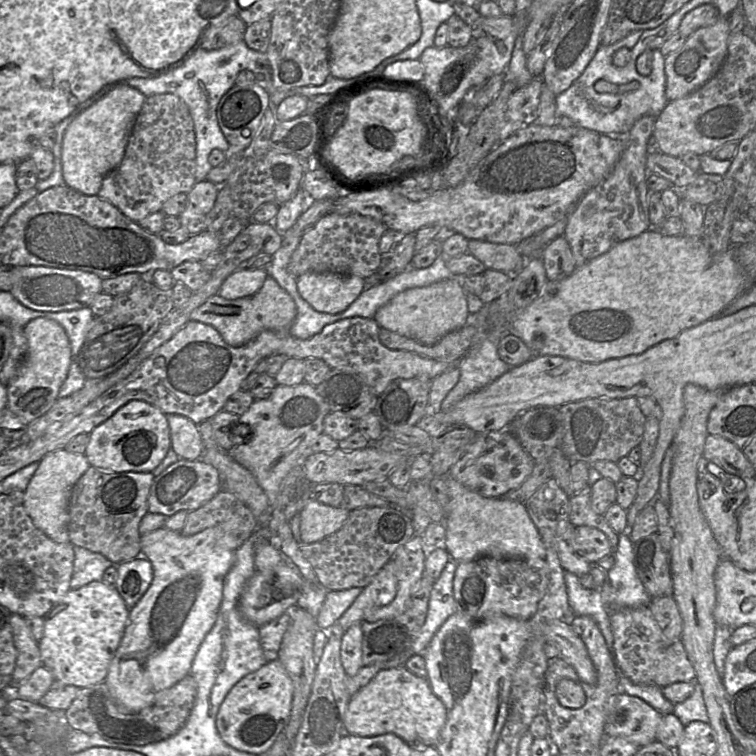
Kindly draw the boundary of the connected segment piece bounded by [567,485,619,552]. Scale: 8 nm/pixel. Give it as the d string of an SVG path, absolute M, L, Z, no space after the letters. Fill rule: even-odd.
M589 485L569 498L569 513L567 519L576 526L591 526L602 531L612 548L612 552L618 545L619 535L611 528L603 515L594 512L590 506Z

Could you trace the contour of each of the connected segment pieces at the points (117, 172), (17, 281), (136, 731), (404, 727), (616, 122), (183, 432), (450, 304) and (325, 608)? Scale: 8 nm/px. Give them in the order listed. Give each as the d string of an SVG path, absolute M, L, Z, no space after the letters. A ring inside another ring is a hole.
M170 93L156 94L147 97L145 99L143 106L136 117L130 138L126 146L123 160L116 169L114 169L104 177L101 188L97 196L110 202L113 206L119 209L127 218L138 223L147 216L149 216L150 214L153 214L155 212L160 212L163 204L173 196L180 193L188 194L196 183L195 172L196 172L196 140L195 140L194 122L190 114L189 108L180 97L174 94Z
M15 266L12 268L13 286L9 292L30 309L59 312L89 307L93 298L103 292L102 280L96 274L81 270L46 266Z
M189 673L173 686L158 692L152 705L138 712L132 712L119 705L111 696L106 683L101 682L87 688L80 688L76 698L64 712L66 727L89 735L98 735L112 743L143 746L165 740L176 734L185 724L194 706L196 695L197 685Z
M405 667L380 670L367 685L351 696L343 721L345 733L358 736L378 736L394 733L414 749L435 746L447 721L447 709L434 694L427 679L416 676Z
M634 31L613 45L599 46L595 56L583 73L568 89L556 96L557 113L570 118L576 125L598 133L621 136L626 136L635 122L642 116L651 115L657 117L668 103L665 95L666 75L664 63L666 56L661 53L660 49L652 50L651 73L648 76L640 75L636 67L638 53L647 49L645 39L639 40L642 34L643 31ZM623 47L631 50L631 58L624 68L617 68L613 65L612 58L615 52ZM599 80L605 80L618 87L636 81L639 83L639 88L616 94L598 93L594 86Z
M166 414L170 429L171 448L180 459L201 459L204 446L198 425L179 414Z
M451 277L424 287L400 292L378 309L373 319L385 328L425 345L436 344L446 334L470 323L466 291L461 278Z
M363 588L329 591L316 617L316 626L323 631L330 630L344 612L352 605Z

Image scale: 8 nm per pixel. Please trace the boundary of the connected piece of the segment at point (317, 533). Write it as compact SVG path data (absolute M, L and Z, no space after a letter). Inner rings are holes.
M310 499L298 514L300 519L299 545L318 542L340 530L350 512Z

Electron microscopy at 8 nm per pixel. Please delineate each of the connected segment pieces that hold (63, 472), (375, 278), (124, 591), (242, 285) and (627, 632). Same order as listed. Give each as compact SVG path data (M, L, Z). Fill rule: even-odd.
M58 449L46 454L24 491L23 507L34 525L57 543L68 543L69 499L73 486L86 472L90 464L84 454Z
M415 233L397 234L397 241L391 250L382 254L378 269L365 278L365 288L381 284L408 269L415 254L415 244Z
M138 556L117 566L117 580L114 584L125 604L131 608L143 597L153 580L150 561Z
M240 268L224 280L218 295L228 300L254 295L267 277L268 272L265 268L255 270Z
M649 606L623 607L610 614L613 632L612 656L617 668L632 683L663 688L676 682L694 682L695 670L681 639L666 644Z

